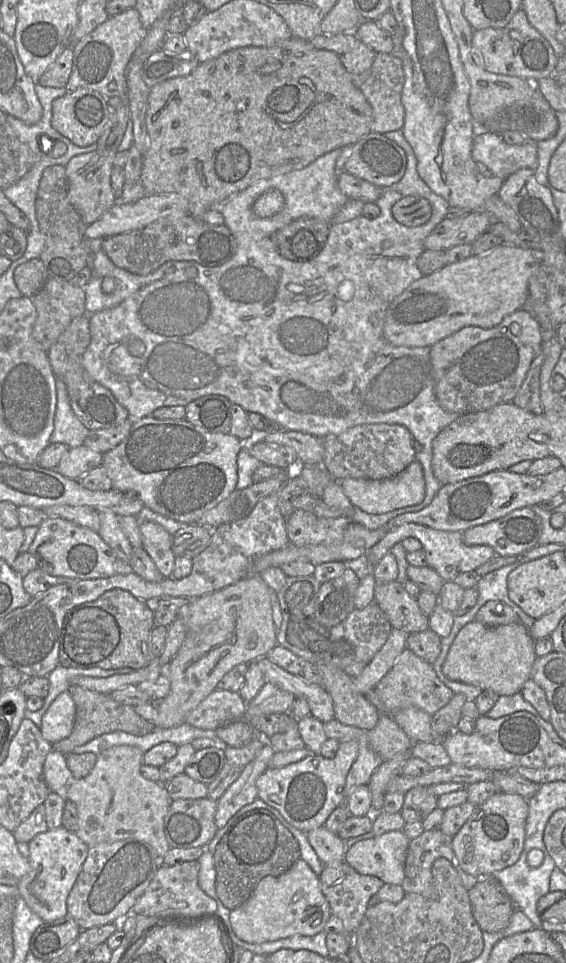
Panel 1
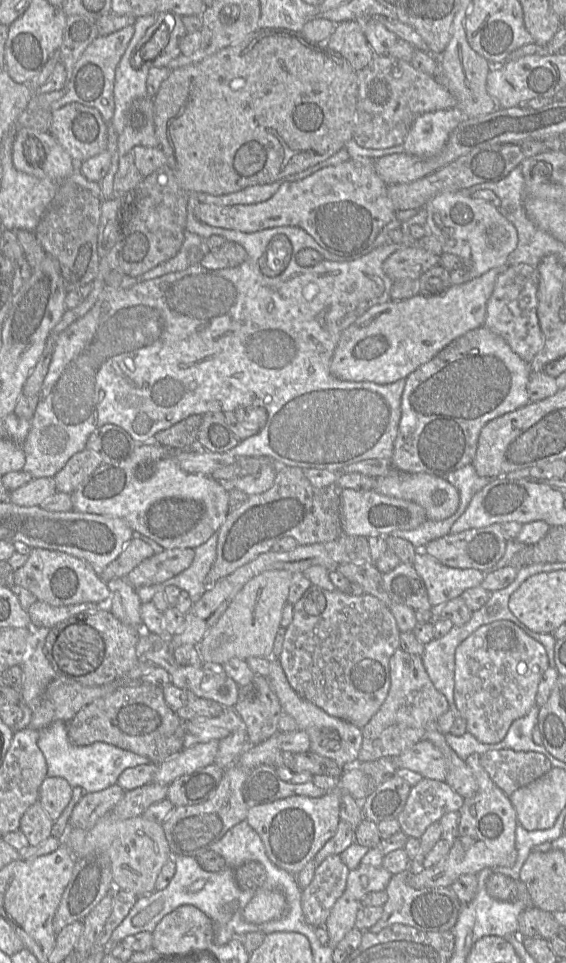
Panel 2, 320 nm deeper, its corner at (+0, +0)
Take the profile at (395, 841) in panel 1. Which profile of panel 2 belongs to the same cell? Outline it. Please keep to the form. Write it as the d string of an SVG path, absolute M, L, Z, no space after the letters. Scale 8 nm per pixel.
M360 864L354 870L350 870L347 878L346 890L360 901L363 896L372 891L386 889L392 874L382 865L375 867Z

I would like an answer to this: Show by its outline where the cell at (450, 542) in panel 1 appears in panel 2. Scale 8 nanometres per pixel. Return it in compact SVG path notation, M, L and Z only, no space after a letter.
M417 548L413 567L422 578L431 606L438 609L472 587L481 585L485 572L446 566L430 556L425 548Z

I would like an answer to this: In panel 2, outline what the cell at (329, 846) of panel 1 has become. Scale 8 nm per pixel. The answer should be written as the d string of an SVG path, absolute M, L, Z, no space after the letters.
M344 891L335 902L325 923L330 946L336 947L344 936L355 927L359 908L360 902L348 891Z

